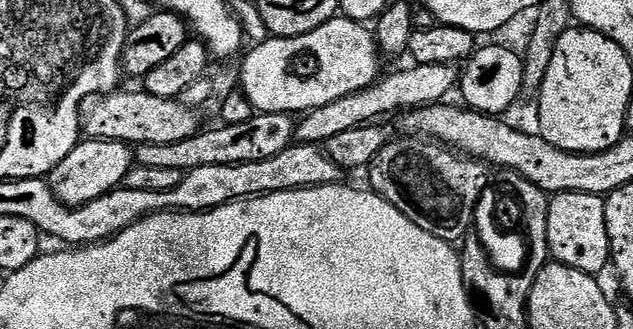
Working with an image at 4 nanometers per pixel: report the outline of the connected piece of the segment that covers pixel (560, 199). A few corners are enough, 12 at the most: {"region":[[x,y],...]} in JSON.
{"region":[[604,198],[548,199],[548,253],[600,276],[612,249]]}

